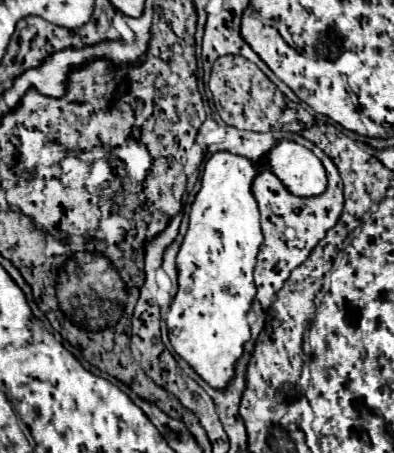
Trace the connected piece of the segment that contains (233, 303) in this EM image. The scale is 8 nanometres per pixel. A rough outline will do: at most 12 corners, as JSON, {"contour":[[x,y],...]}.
{"contour":[[212,154],[168,338],[212,388],[250,338],[256,166]]}

